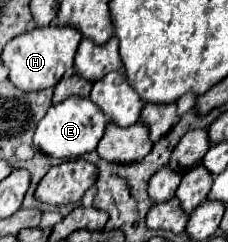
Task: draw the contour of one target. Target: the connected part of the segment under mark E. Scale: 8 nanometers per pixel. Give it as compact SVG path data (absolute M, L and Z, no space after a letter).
M70 97L58 105L52 105L44 115L44 119L36 125L34 147L38 147L44 155L52 159L78 159L84 153L90 153L96 149L106 123L108 119L90 99Z

